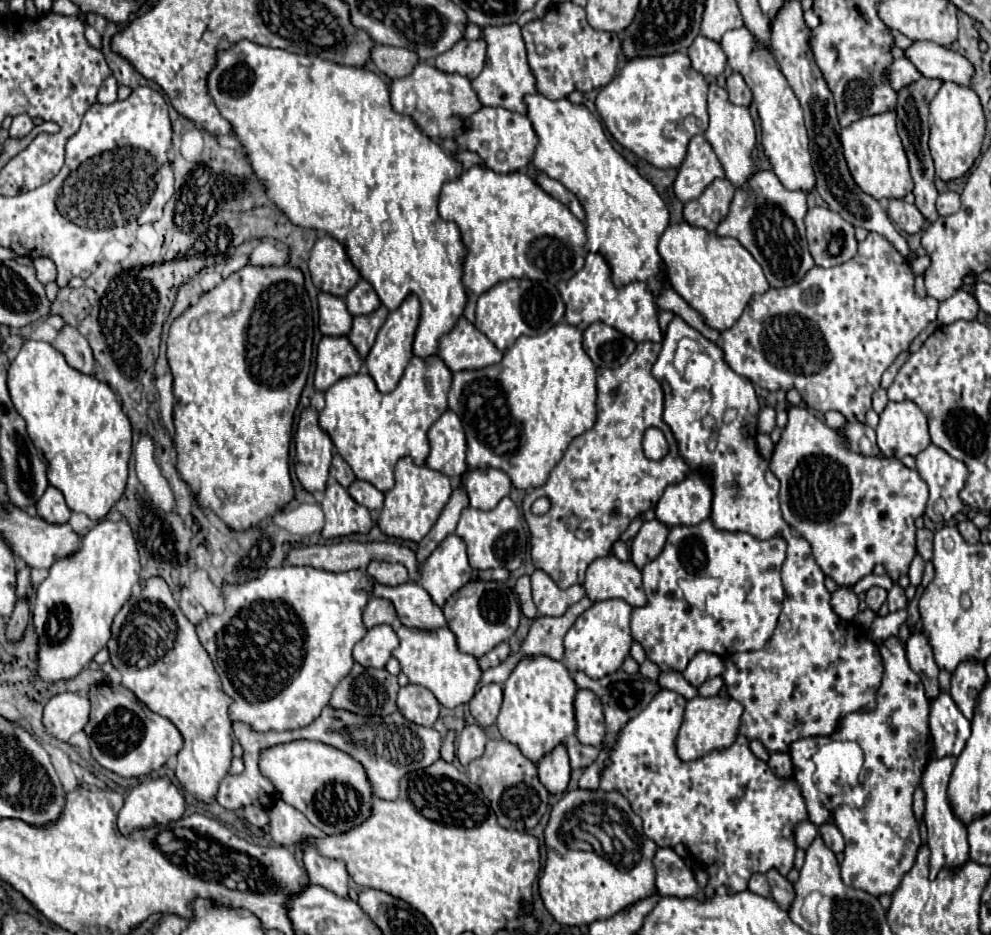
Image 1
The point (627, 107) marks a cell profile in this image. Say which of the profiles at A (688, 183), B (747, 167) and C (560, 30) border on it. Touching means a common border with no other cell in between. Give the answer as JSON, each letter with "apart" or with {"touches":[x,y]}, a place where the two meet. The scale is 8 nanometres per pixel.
{"A":{"touches":[687,147]},"B":{"touches":[707,107]},"C":{"touches":[612,78]}}

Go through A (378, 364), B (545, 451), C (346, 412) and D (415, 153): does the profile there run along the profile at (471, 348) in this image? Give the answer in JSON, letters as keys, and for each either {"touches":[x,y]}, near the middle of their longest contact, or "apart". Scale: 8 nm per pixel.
{"A":"apart","B":{"touches":[481,368]},"C":{"touches":[445,363]},"D":{"touches":[448,333]}}

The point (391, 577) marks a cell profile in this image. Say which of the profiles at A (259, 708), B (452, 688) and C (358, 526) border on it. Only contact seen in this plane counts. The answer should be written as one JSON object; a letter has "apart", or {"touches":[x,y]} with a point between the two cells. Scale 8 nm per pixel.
{"A":{"touches":[368,575]},"B":"apart","C":"apart"}

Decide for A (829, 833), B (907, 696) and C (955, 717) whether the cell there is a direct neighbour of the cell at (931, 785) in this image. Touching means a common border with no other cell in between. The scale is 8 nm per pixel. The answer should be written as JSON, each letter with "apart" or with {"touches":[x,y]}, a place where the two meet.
{"A":"apart","B":{"touches":[922,772]},"C":{"touches":[946,756]}}

